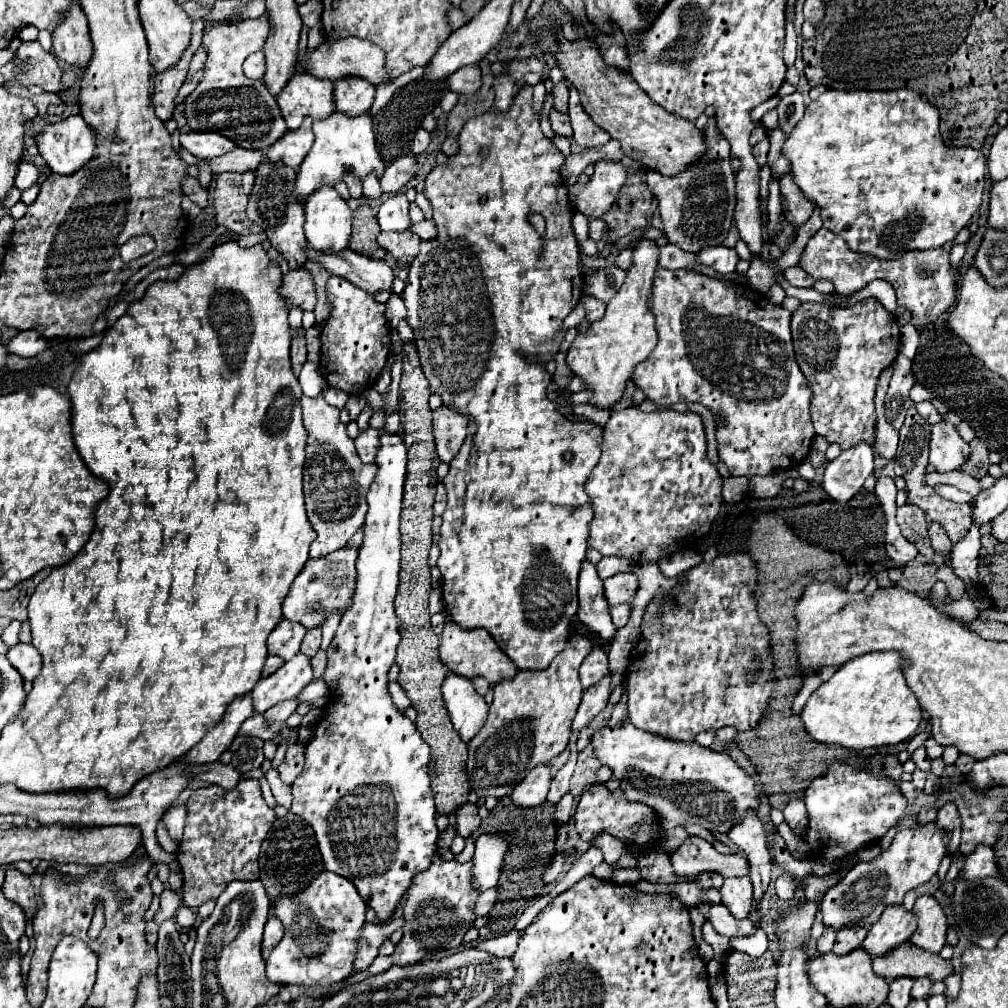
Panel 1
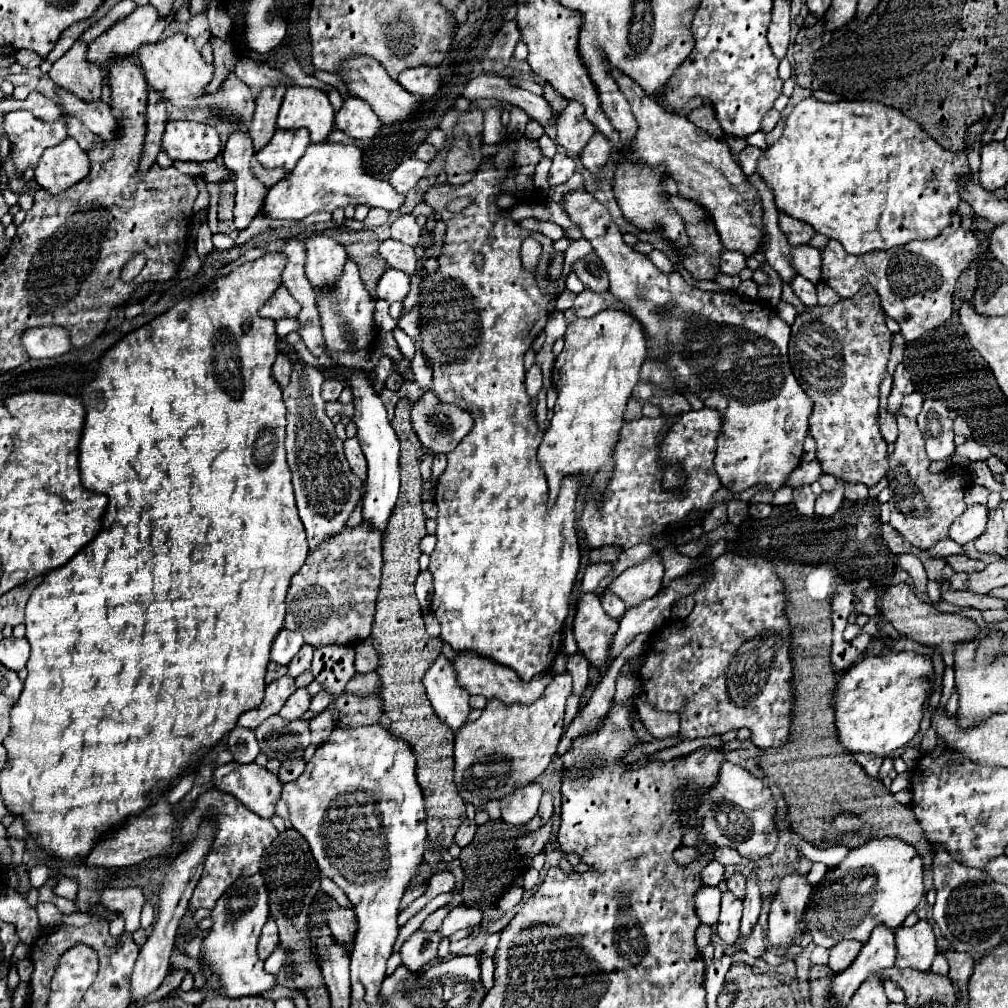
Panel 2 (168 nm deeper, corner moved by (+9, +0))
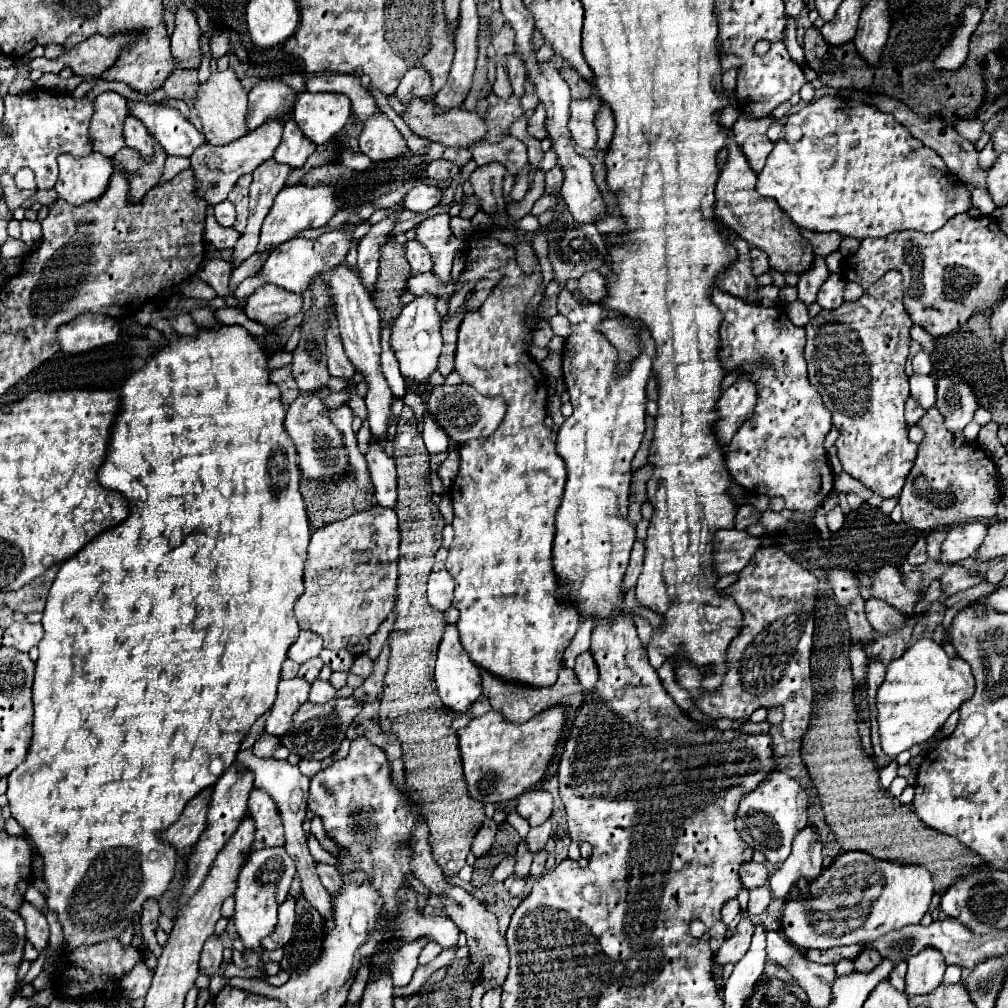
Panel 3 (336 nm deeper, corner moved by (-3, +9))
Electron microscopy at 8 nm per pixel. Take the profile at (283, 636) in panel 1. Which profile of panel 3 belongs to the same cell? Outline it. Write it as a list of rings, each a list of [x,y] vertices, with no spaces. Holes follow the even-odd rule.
[[[300,631],[298,639],[292,643],[288,657],[296,663],[304,663],[312,657],[316,657],[322,651],[322,641],[320,637],[316,637],[316,633],[308,633],[308,631]]]

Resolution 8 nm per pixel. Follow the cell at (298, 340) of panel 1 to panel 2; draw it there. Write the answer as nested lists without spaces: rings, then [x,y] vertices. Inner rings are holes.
[[[278,354],[276,362],[274,362],[274,370],[272,370],[272,376],[274,380],[278,382],[280,388],[286,388],[288,382],[290,382],[290,372],[292,372],[292,362],[286,354]]]

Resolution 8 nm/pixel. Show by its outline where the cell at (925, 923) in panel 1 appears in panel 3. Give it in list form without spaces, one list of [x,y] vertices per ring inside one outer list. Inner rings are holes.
[[[924,949],[924,953],[916,953],[916,957],[908,959],[908,975],[906,975],[906,995],[924,995],[936,989],[944,977],[944,959],[936,949]]]

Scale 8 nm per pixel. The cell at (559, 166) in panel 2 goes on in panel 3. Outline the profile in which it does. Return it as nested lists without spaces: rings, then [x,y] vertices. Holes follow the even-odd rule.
[[[556,165],[554,169],[550,169],[550,171],[546,173],[546,193],[558,193],[562,181],[564,181],[564,173],[562,173],[562,169]]]

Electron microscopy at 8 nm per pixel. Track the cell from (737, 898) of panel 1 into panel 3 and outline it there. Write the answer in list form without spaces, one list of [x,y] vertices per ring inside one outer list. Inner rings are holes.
[[[742,909],[740,911],[740,923],[736,925],[730,939],[726,939],[724,945],[716,953],[716,963],[720,963],[720,965],[738,963],[744,957],[744,953],[748,951],[752,933],[754,933],[754,923],[750,919],[750,913],[746,909]]]

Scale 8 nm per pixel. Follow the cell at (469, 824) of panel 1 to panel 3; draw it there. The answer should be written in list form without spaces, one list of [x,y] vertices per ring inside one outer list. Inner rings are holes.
[[[486,817],[486,819],[484,819],[484,825],[478,829],[478,835],[472,839],[472,853],[474,853],[476,857],[484,855],[484,853],[492,847],[496,829],[498,829],[498,825],[496,825],[492,819]]]

